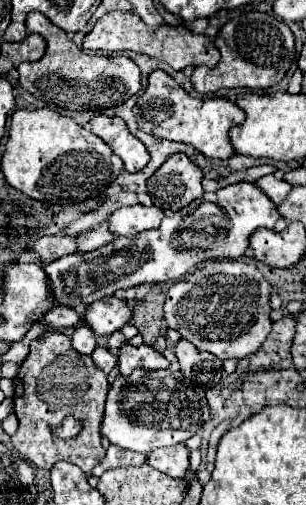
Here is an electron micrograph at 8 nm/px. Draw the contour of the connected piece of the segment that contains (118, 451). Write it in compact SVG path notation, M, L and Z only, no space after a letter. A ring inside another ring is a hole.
M111 444L105 460L97 466L97 476L101 476L103 472L107 472L109 468L117 468L117 466L139 466L139 464L145 464L145 460L147 460L147 454L129 452L129 450L123 450L123 448L117 448L115 444Z

